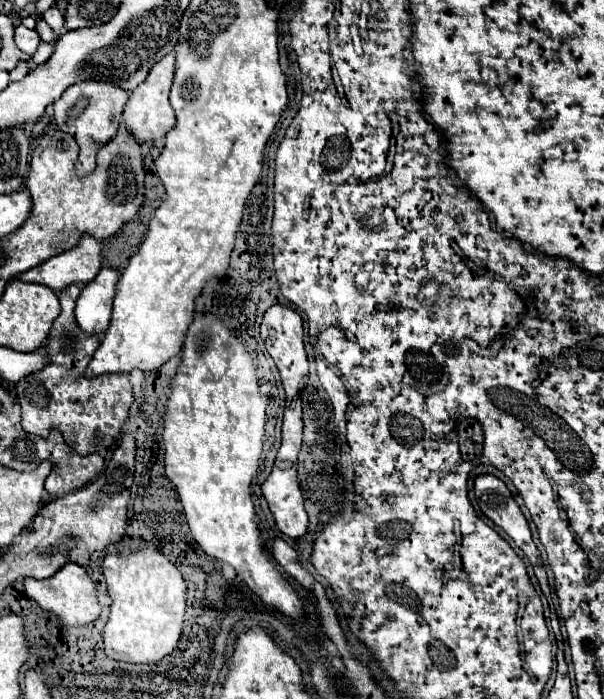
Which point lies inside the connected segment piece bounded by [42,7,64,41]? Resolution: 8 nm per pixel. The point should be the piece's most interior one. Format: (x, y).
(53, 17)

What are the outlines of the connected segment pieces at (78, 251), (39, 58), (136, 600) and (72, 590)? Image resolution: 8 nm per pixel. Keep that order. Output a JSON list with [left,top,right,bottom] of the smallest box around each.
[[16,235,102,291],[27,41,56,68],[102,547,186,663],[24,563,100,627]]

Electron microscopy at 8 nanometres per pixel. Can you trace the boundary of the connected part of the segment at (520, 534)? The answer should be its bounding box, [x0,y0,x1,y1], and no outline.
[474,473,550,597]

